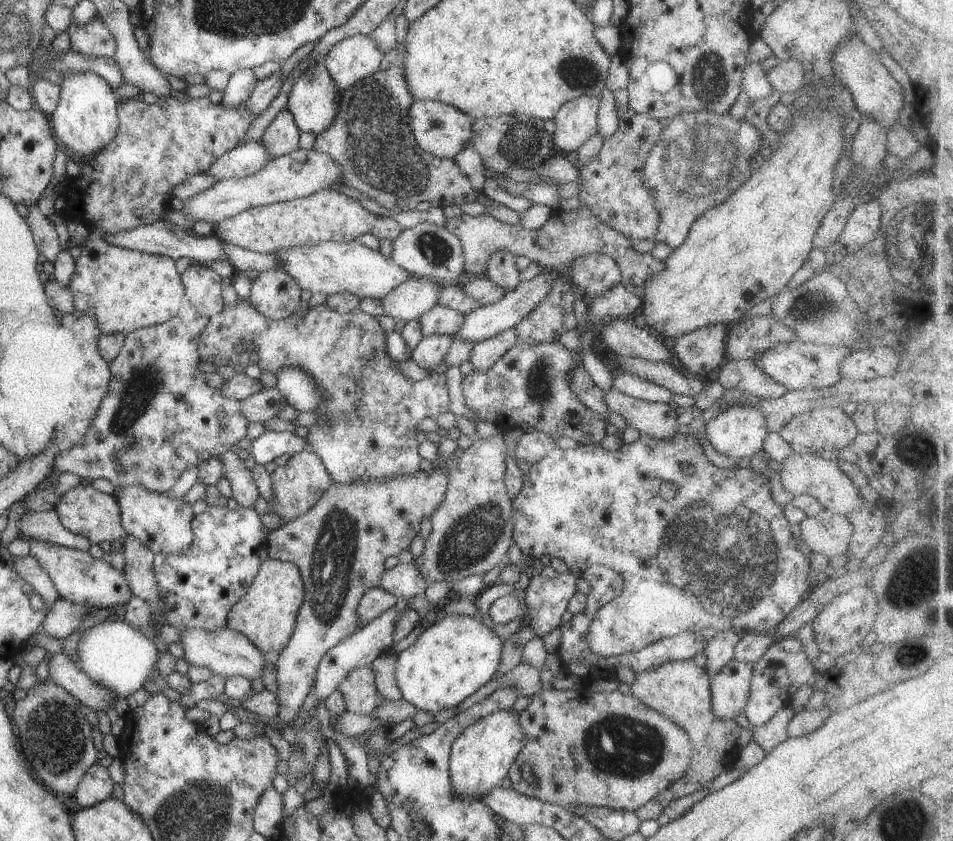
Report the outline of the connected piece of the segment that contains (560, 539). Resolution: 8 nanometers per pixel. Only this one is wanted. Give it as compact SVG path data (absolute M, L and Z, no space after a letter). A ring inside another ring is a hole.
M695 433L674 434L668 440L658 440L652 436L640 435L636 441L623 444L619 450L605 450L600 445L579 445L576 449L554 448L542 460L529 466L524 471L525 486L522 486L518 496L513 498L512 526L513 542L526 557L539 558L544 554L550 558L562 560L570 571L581 572L593 564L608 566L616 570L624 579L624 588L615 600L606 603L598 612L589 626L589 645L591 652L600 657L614 658L625 652L638 652L649 644L686 631L700 632L709 641L717 633L724 630L740 631L742 633L755 631L756 633L774 632L792 612L792 609L805 598L812 588L808 582L811 571L809 560L803 554L803 548L796 543L790 532L790 522L784 515L783 506L773 500L769 479L760 471L752 468L748 463L739 463L731 469L724 469L712 465ZM684 466L692 466L694 472L685 474ZM662 484L674 484L677 488L676 497L671 500L662 498L660 490Z

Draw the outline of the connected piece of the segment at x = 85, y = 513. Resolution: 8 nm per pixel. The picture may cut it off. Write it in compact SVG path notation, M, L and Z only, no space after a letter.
M89 481L82 482L63 494L55 504L55 509L64 528L74 534L85 536L92 545L100 544L100 542L110 542L112 544L118 538L124 543L128 538L129 534L122 526L120 506L118 506L116 496L96 490Z

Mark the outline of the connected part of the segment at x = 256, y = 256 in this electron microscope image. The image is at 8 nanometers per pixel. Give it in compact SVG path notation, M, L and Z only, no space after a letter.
M222 241L222 248L228 254L230 264L241 272L256 270L260 273L266 270L276 270L280 266L280 260L276 260L274 253L254 252L225 241Z

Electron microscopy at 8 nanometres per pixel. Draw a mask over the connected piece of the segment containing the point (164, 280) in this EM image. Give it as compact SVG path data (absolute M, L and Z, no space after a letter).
M102 228L89 230L88 240L75 260L75 272L68 284L75 310L94 316L102 335L127 335L176 316L183 305L185 286L175 260L112 246L106 242L106 234Z

